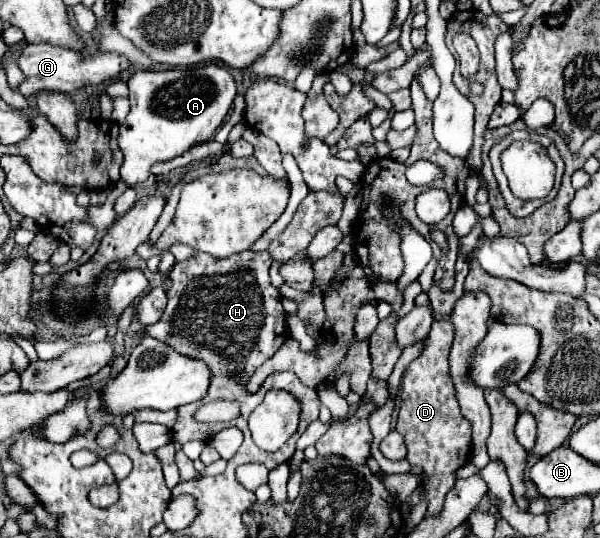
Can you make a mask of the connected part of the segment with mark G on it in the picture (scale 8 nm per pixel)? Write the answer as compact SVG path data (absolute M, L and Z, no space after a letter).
M27 45L23 49L23 55L19 57L19 69L25 75L25 81L19 85L19 93L25 97L35 95L41 89L47 91L61 91L61 93L75 93L89 85L101 85L105 81L117 79L123 71L131 67L131 61L127 55L119 53L85 53L85 51L73 51L59 45Z

